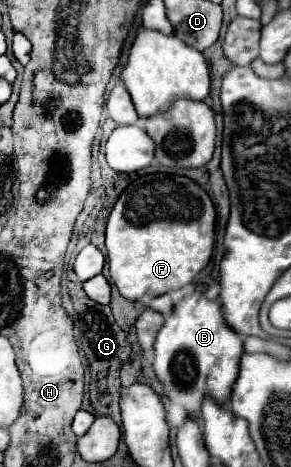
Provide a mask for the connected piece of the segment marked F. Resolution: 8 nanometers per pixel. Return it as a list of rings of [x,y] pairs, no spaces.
[[[153,173],[131,181],[109,215],[105,235],[111,279],[117,285],[119,293],[129,301],[139,301],[143,295],[157,297],[189,285],[211,259],[215,243],[215,217],[217,211],[211,197],[191,179],[179,181],[165,173]]]

